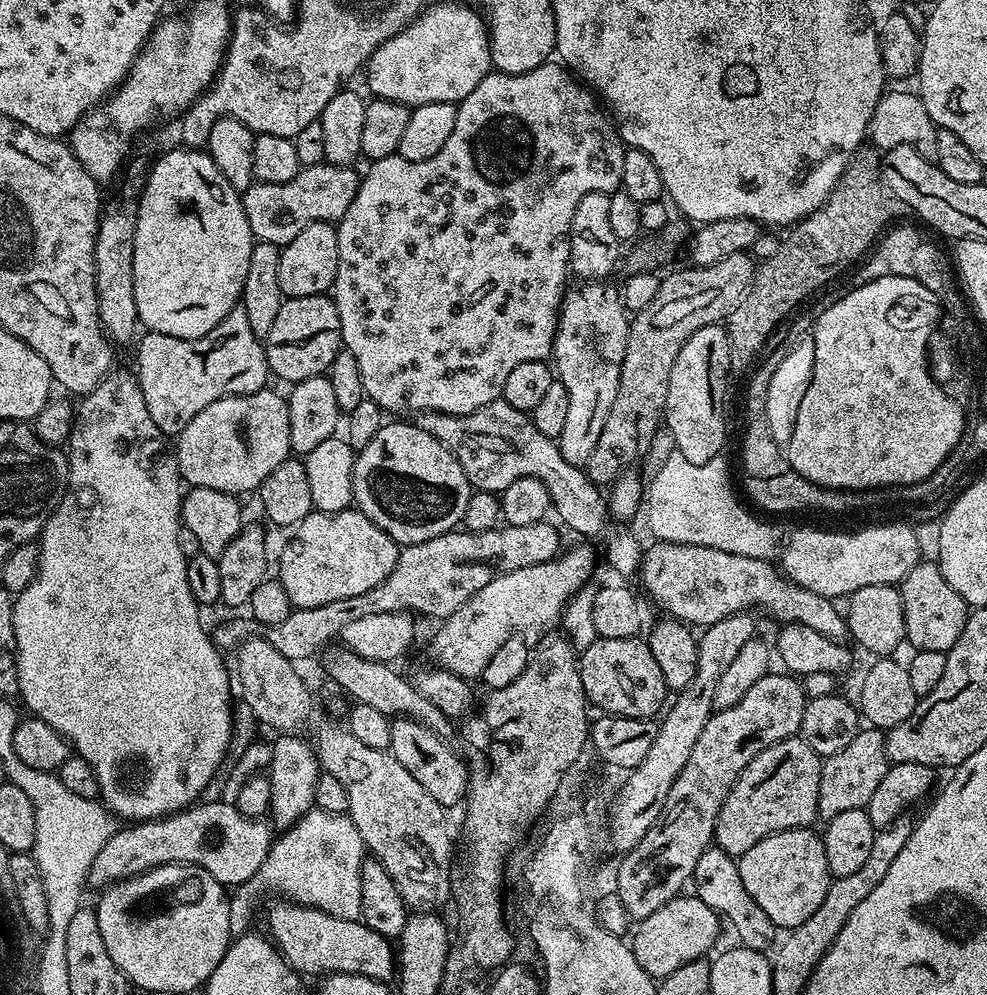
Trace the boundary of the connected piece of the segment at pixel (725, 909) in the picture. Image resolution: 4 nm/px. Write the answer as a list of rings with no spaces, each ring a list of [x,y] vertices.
[[[710,846],[702,854],[702,858],[698,858],[698,866],[694,866],[690,884],[691,887],[696,887],[693,888],[694,895],[702,902],[706,902],[706,906],[715,910],[727,923],[728,920],[732,923],[732,928],[736,931],[737,938],[740,939],[737,941],[743,947],[762,946],[767,949],[773,943],[774,926],[770,922],[770,918],[766,918],[762,906],[758,906],[758,902],[754,902],[754,898],[744,895],[737,857],[726,854],[721,848]]]

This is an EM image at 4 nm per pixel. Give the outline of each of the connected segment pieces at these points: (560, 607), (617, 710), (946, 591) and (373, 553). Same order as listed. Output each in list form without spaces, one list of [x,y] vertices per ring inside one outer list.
[[[580,542],[577,548],[561,551],[550,562],[522,566],[522,570],[510,570],[510,574],[486,582],[474,598],[441,623],[444,625],[432,640],[431,661],[463,680],[481,680],[489,689],[504,688],[514,682],[534,649],[549,635],[547,632],[561,623],[564,608],[573,594],[593,579],[598,552],[592,547],[591,543]]]
[[[597,638],[585,652],[579,653],[578,667],[588,703],[595,707],[597,704],[601,713],[646,720],[665,707],[664,695],[669,695],[670,690],[662,678],[662,669],[654,662],[654,654],[650,654],[647,639]]]
[[[921,562],[906,574],[906,578],[900,581],[900,611],[902,613],[902,632],[913,645],[915,651],[938,650],[939,652],[949,652],[958,642],[958,637],[968,621],[970,605],[942,578],[942,570],[939,563]]]
[[[313,510],[302,523],[296,525],[291,536],[292,541],[280,552],[278,579],[286,594],[290,594],[293,609],[326,606],[326,602],[338,602],[338,598],[354,598],[354,594],[366,594],[366,590],[374,590],[374,586],[378,586],[386,578],[386,574],[394,570],[396,559],[400,556],[400,548],[396,541],[390,538],[390,534],[382,531],[373,520],[366,518],[359,510]]]

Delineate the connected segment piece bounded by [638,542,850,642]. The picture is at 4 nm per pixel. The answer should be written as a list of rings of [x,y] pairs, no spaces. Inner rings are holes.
[[[653,543],[653,548],[645,547],[642,552],[638,580],[644,583],[644,588],[665,608],[669,617],[675,618],[689,626],[707,626],[718,622],[722,618],[732,616],[735,612],[748,612],[761,608],[768,616],[780,620],[781,625],[801,624],[810,626],[810,630],[818,630],[831,640],[847,641],[850,629],[843,611],[835,608],[833,601],[822,594],[814,594],[789,580],[775,563],[758,558],[742,558],[736,554],[726,554],[724,550],[714,550],[704,546],[690,546],[689,544]]]

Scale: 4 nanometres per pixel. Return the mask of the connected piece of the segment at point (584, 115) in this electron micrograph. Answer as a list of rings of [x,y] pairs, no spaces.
[[[555,63],[543,64],[526,74],[506,74],[495,70],[489,72],[488,75],[482,78],[482,82],[478,82],[478,86],[474,86],[474,90],[470,90],[470,94],[466,94],[464,100],[459,101],[456,117],[454,118],[454,130],[450,134],[446,146],[442,146],[442,150],[438,150],[438,154],[434,154],[434,158],[426,158],[422,162],[410,162],[397,154],[390,158],[371,161],[367,165],[368,173],[365,171],[361,175],[358,194],[354,194],[354,202],[350,202],[350,210],[346,210],[344,217],[336,224],[336,233],[338,234],[338,274],[332,283],[330,295],[335,300],[336,309],[338,310],[340,339],[346,351],[354,354],[354,358],[358,358],[358,371],[362,374],[365,397],[372,400],[379,408],[384,409],[385,413],[445,412],[455,416],[470,414],[490,402],[501,399],[504,395],[506,377],[522,362],[548,360],[552,355],[552,343],[556,337],[556,327],[560,317],[560,304],[564,300],[566,285],[569,283],[567,280],[570,280],[570,242],[568,241],[568,235],[570,234],[570,222],[574,218],[574,210],[578,210],[578,202],[582,202],[582,198],[586,198],[586,194],[594,194],[595,192],[611,194],[620,188],[622,182],[622,158],[626,151],[626,145],[621,140],[619,131],[615,127],[612,129],[613,121],[606,115],[605,109],[598,103],[597,97],[567,67]]]

